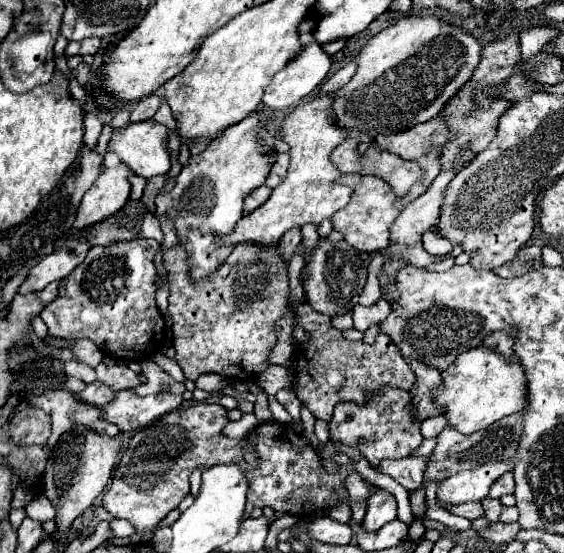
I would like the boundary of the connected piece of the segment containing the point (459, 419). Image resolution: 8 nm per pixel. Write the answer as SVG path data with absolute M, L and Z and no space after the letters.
M477 347L459 355L441 377L445 381L445 391L439 393L439 401L447 407L449 425L465 435L487 429L491 423L501 421L511 413L519 413L525 407L527 375L521 361L503 357L491 347Z

